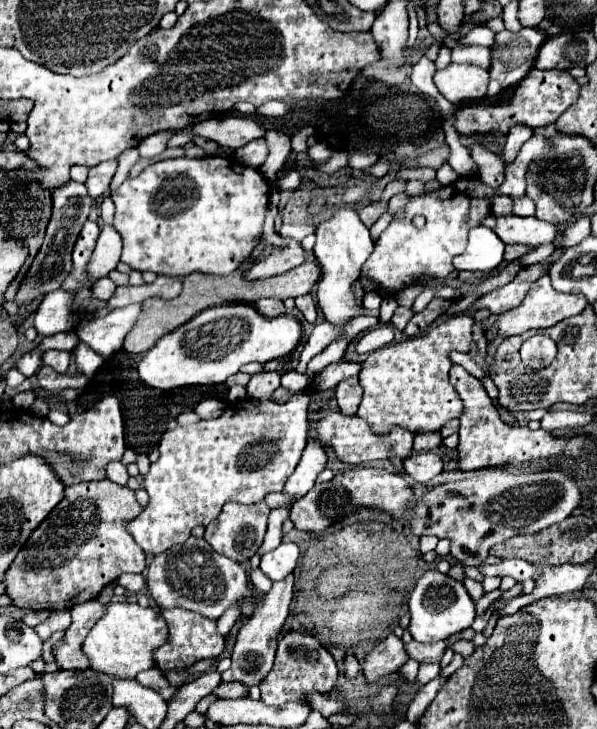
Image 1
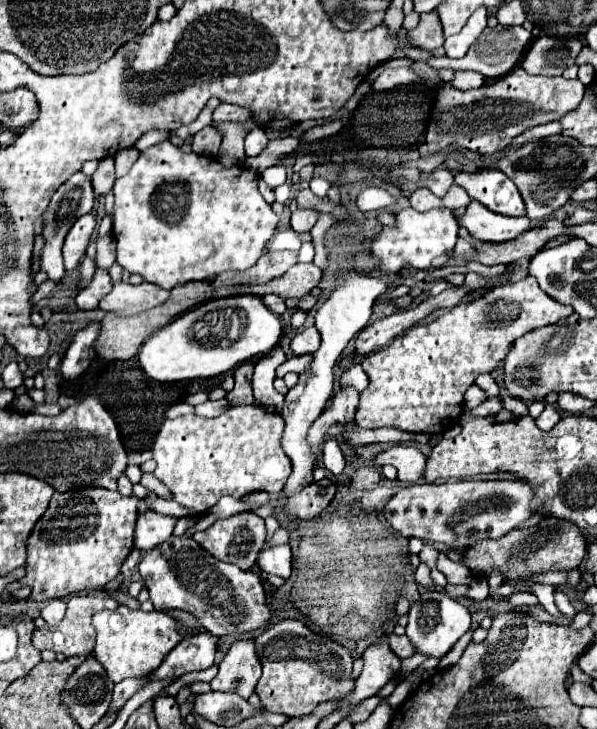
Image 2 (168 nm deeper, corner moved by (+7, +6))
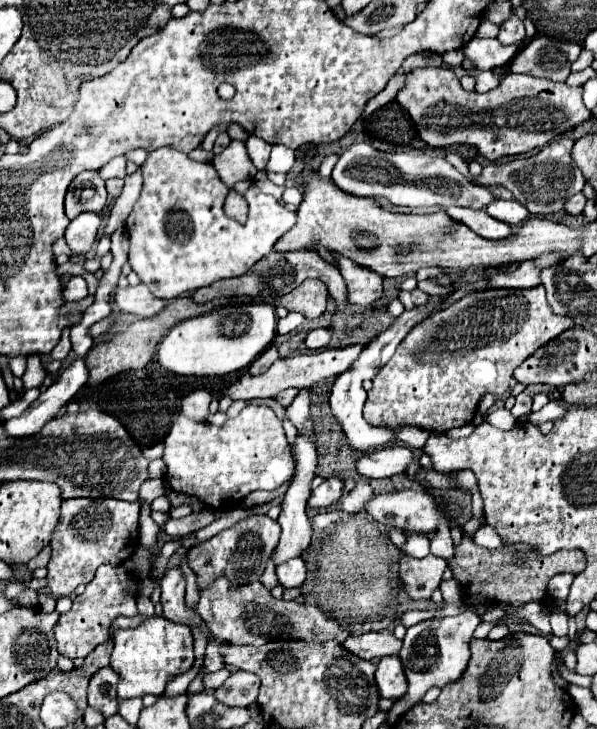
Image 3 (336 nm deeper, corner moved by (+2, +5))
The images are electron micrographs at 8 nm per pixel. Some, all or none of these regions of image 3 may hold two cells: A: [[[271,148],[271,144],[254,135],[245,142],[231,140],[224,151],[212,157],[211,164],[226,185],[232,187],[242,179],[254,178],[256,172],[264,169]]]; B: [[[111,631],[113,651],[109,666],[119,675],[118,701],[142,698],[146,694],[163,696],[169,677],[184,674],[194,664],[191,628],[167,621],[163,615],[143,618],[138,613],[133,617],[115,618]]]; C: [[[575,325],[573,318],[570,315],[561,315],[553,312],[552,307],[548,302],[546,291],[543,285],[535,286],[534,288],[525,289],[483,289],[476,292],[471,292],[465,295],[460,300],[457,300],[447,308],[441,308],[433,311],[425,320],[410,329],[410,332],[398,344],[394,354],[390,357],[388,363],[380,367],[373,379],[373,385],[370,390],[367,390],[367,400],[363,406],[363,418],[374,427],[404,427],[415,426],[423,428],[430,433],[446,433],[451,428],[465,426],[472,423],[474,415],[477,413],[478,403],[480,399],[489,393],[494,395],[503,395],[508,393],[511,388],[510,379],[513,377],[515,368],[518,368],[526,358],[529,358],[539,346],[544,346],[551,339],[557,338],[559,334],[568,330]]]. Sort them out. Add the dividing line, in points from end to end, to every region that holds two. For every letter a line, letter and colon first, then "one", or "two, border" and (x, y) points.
A: two, border (245, 142), (244, 145), (248, 157), (258, 170)
B: two, border (144, 618), (134, 626), (117, 627), (112, 632)
C: one

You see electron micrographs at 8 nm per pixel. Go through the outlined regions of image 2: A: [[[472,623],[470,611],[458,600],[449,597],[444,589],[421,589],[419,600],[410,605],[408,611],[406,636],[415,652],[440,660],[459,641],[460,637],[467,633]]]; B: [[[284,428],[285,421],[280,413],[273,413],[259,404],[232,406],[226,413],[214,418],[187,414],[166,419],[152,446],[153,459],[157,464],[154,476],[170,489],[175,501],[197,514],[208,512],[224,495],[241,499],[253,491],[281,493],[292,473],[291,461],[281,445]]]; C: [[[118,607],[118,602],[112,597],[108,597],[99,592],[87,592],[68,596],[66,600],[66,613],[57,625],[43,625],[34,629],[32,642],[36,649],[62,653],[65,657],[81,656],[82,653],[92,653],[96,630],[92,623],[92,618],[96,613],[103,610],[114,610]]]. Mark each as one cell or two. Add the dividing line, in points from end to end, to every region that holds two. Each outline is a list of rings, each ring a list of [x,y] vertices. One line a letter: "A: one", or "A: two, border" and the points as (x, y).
A: one
B: one
C: one

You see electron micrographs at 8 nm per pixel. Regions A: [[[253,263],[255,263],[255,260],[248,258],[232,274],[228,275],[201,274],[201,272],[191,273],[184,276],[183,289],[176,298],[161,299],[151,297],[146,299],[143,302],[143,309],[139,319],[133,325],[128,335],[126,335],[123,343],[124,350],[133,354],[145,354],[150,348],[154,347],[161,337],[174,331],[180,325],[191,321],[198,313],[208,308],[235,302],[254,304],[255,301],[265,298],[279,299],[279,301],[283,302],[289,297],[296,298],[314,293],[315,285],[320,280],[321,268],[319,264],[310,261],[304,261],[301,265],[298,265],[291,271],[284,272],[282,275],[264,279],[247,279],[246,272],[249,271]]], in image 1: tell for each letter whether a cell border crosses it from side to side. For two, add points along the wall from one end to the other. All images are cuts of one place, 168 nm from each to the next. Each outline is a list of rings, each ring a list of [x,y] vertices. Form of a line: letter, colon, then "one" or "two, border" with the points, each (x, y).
A: one

